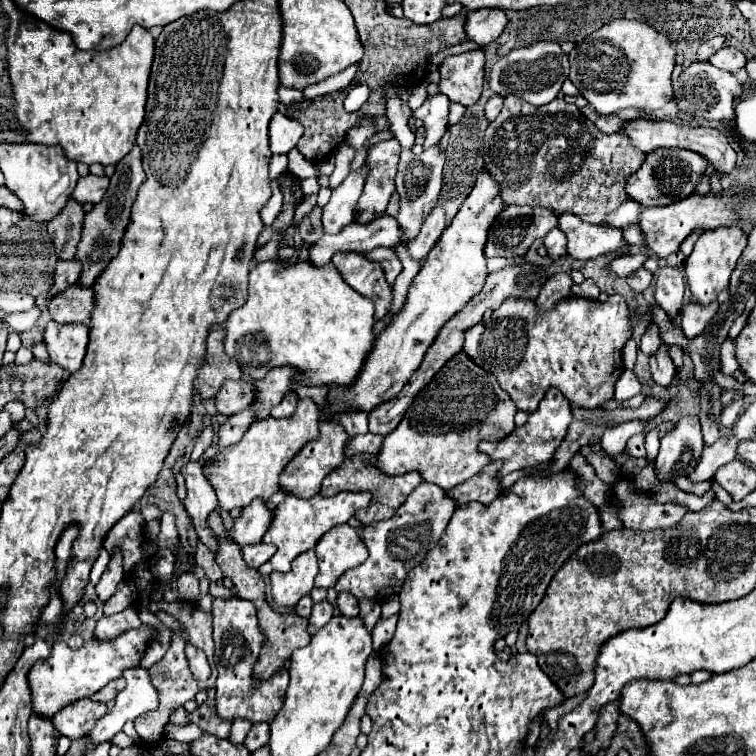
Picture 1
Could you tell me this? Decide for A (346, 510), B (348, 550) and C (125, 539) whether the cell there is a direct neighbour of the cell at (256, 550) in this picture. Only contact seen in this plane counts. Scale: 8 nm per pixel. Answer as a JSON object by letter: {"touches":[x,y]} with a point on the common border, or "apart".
{"A":{"touches":[272,554]},"B":"apart","C":"apart"}

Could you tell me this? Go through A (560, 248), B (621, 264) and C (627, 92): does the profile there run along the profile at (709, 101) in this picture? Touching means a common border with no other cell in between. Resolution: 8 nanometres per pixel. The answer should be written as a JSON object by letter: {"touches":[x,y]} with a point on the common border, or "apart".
{"A":"apart","B":"apart","C":{"touches":[672,89]}}

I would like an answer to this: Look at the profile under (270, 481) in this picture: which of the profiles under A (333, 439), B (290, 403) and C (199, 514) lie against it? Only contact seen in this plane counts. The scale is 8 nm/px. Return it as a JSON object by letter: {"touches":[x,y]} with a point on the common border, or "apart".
{"A":{"touches":[299,451]},"B":{"touches":[289,415]},"C":{"touches":[210,485]}}

